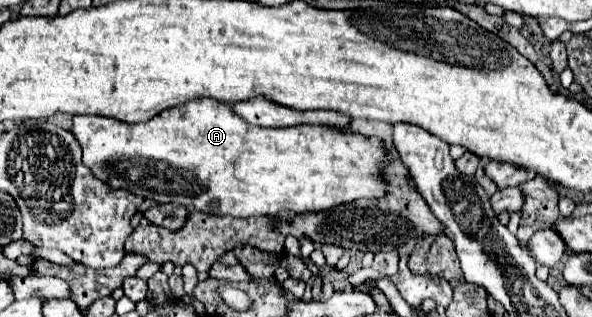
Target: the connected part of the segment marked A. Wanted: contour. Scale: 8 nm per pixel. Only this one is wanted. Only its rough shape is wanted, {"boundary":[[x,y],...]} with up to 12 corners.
{"boundary":[[213,99],[77,115],[113,189],[211,215],[385,195],[383,141]]}

